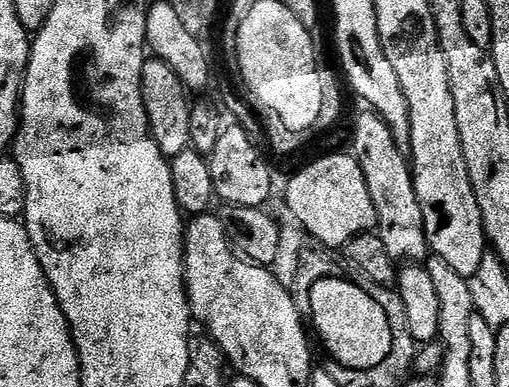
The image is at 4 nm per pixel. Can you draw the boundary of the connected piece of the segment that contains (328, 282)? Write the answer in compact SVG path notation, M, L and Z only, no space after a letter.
M335 274L328 275L312 288L309 313L315 319L315 328L324 346L331 351L332 361L350 369L375 369L390 352L389 321L374 296L358 284L338 278Z

